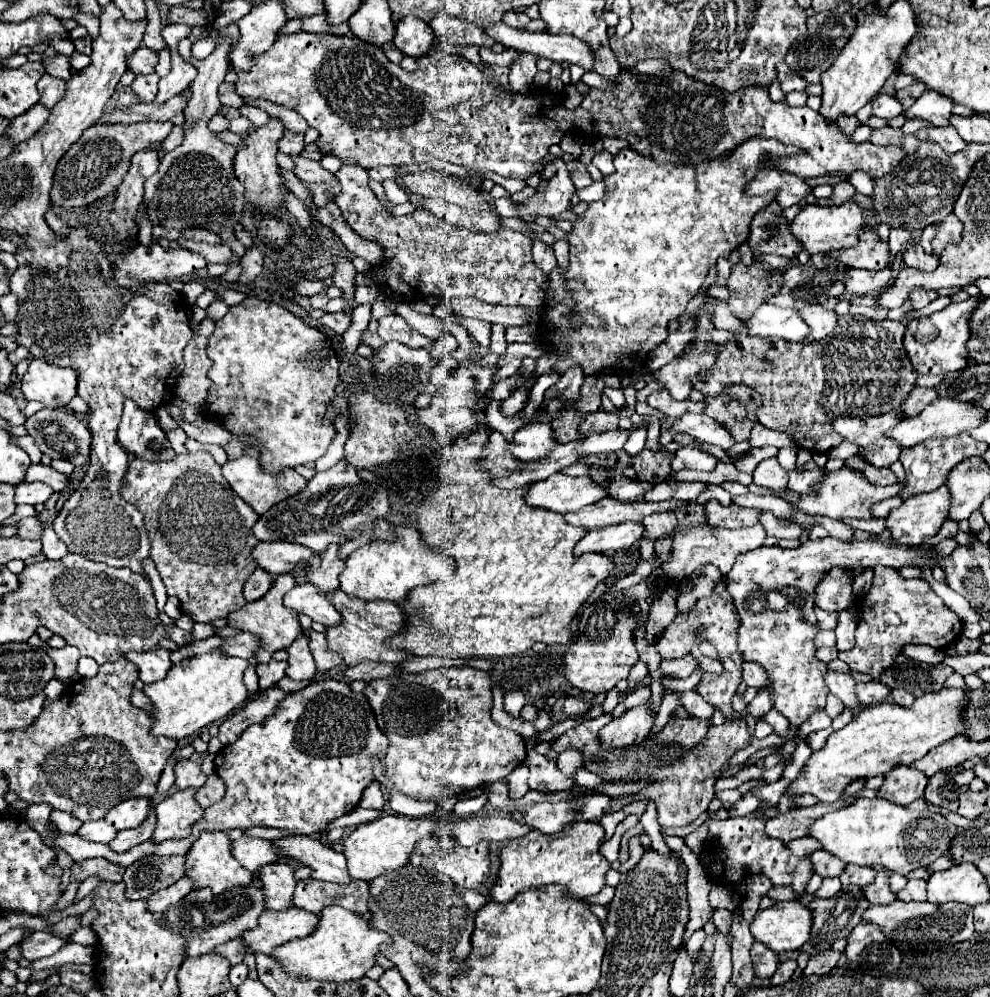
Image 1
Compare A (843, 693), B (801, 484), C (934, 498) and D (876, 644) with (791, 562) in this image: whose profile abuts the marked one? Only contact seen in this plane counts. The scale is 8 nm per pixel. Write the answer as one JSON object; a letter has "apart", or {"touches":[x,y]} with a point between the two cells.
{"A":{"touches":[824,681]},"B":"apart","C":{"touches":[902,546]},"D":{"touches":[886,566]}}

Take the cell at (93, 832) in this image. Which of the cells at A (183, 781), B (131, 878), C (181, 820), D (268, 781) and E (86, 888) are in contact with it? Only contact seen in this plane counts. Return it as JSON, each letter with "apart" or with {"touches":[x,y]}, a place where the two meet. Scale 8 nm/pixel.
{"A":"apart","B":"apart","C":"apart","D":{"touches":[90,840]},"E":"apart"}

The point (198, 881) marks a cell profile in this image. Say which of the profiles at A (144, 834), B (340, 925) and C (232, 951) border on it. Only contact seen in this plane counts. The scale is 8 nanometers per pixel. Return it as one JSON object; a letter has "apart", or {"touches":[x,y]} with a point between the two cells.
{"A":"apart","B":"apart","C":"apart"}

